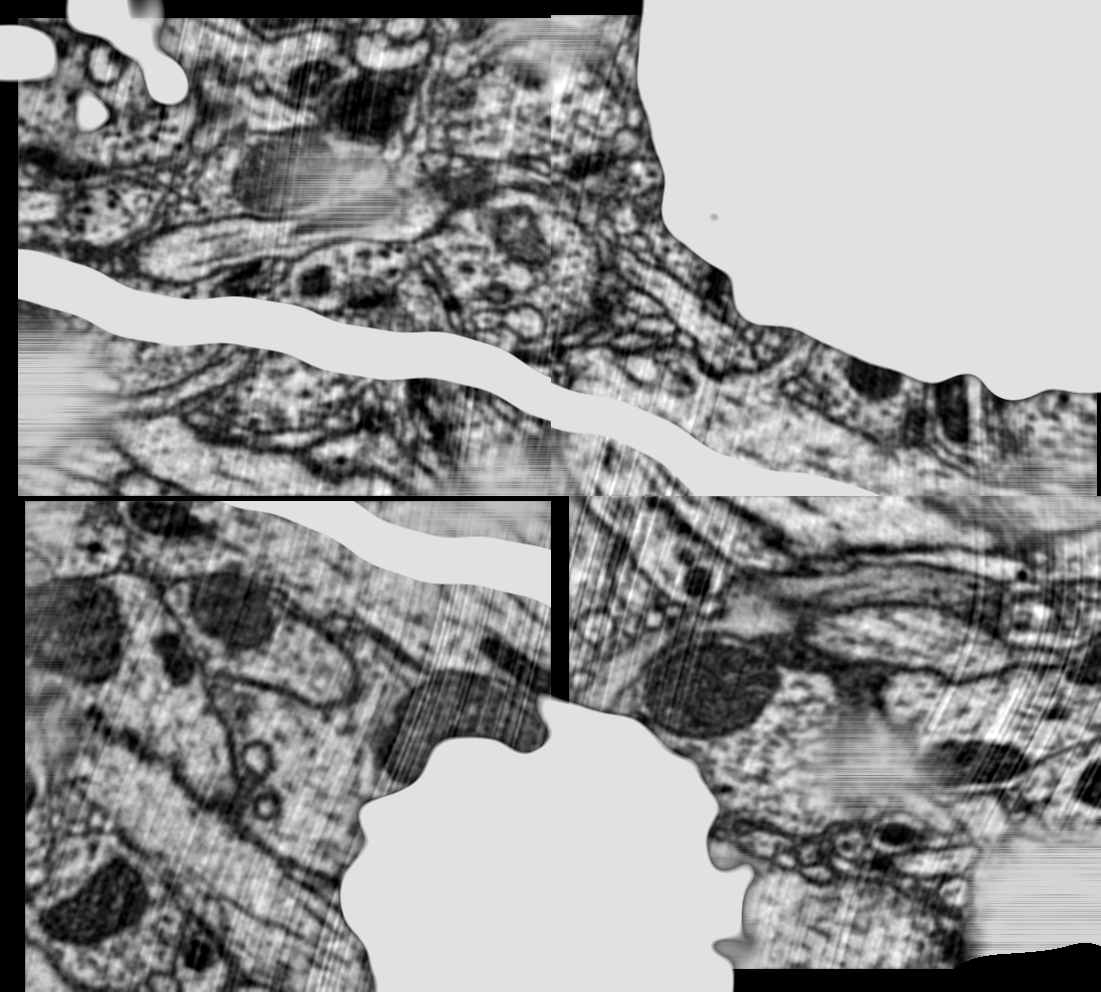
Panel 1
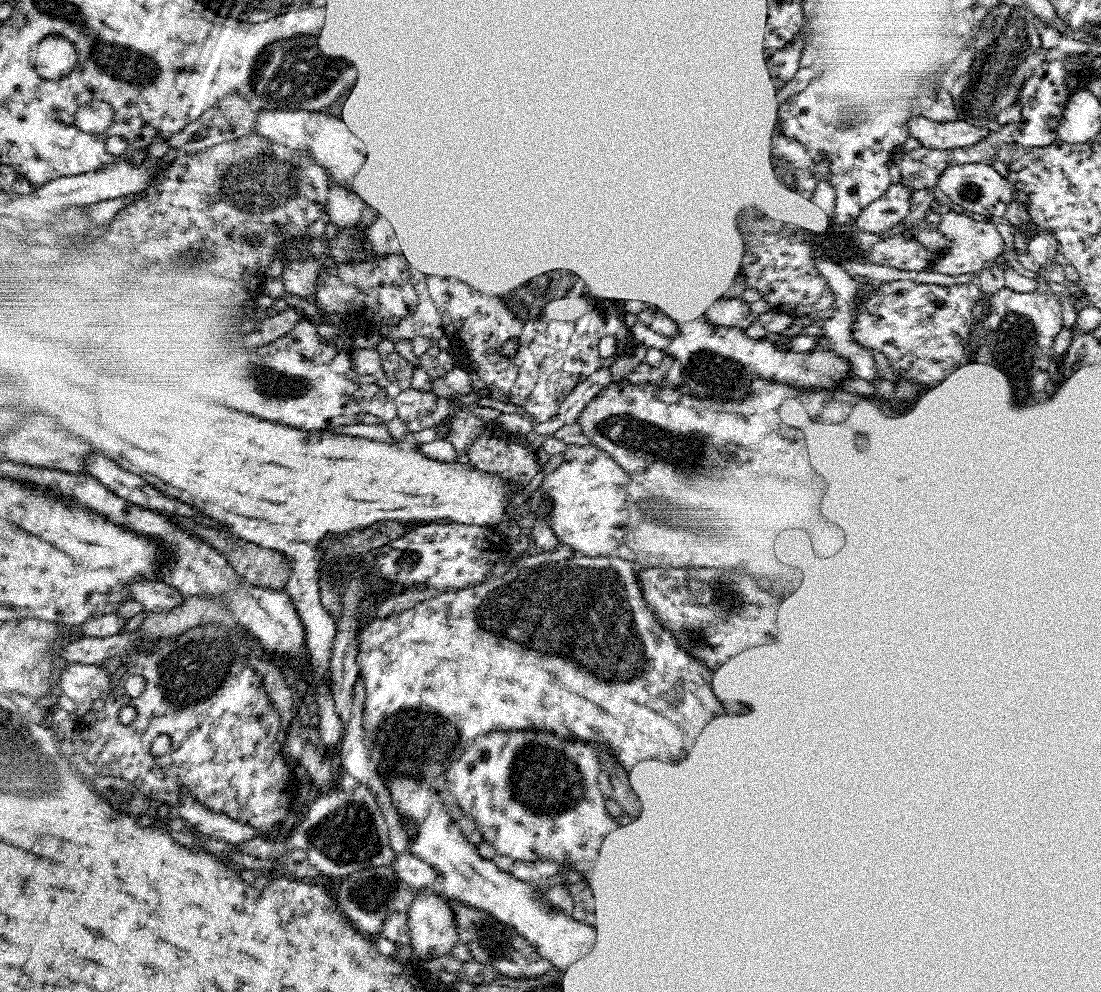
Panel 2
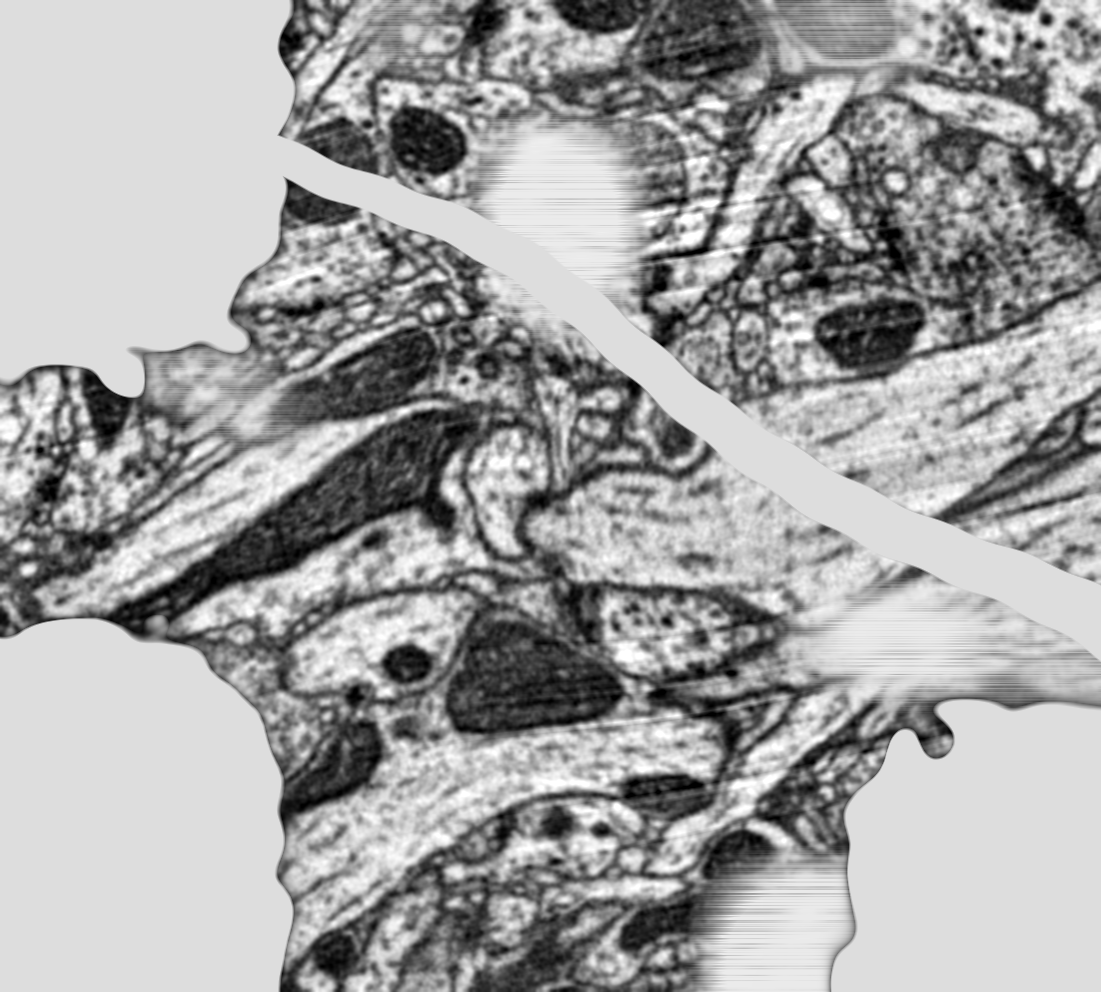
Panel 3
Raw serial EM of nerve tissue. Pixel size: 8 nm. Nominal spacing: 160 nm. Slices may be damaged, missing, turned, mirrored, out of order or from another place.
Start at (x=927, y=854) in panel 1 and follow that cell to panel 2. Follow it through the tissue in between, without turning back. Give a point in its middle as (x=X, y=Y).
(x=412, y=874)

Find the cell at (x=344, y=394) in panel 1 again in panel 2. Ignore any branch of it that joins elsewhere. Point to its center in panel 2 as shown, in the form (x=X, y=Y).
(x=299, y=386)

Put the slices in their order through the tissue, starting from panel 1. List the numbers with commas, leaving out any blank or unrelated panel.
1, 2, 3

